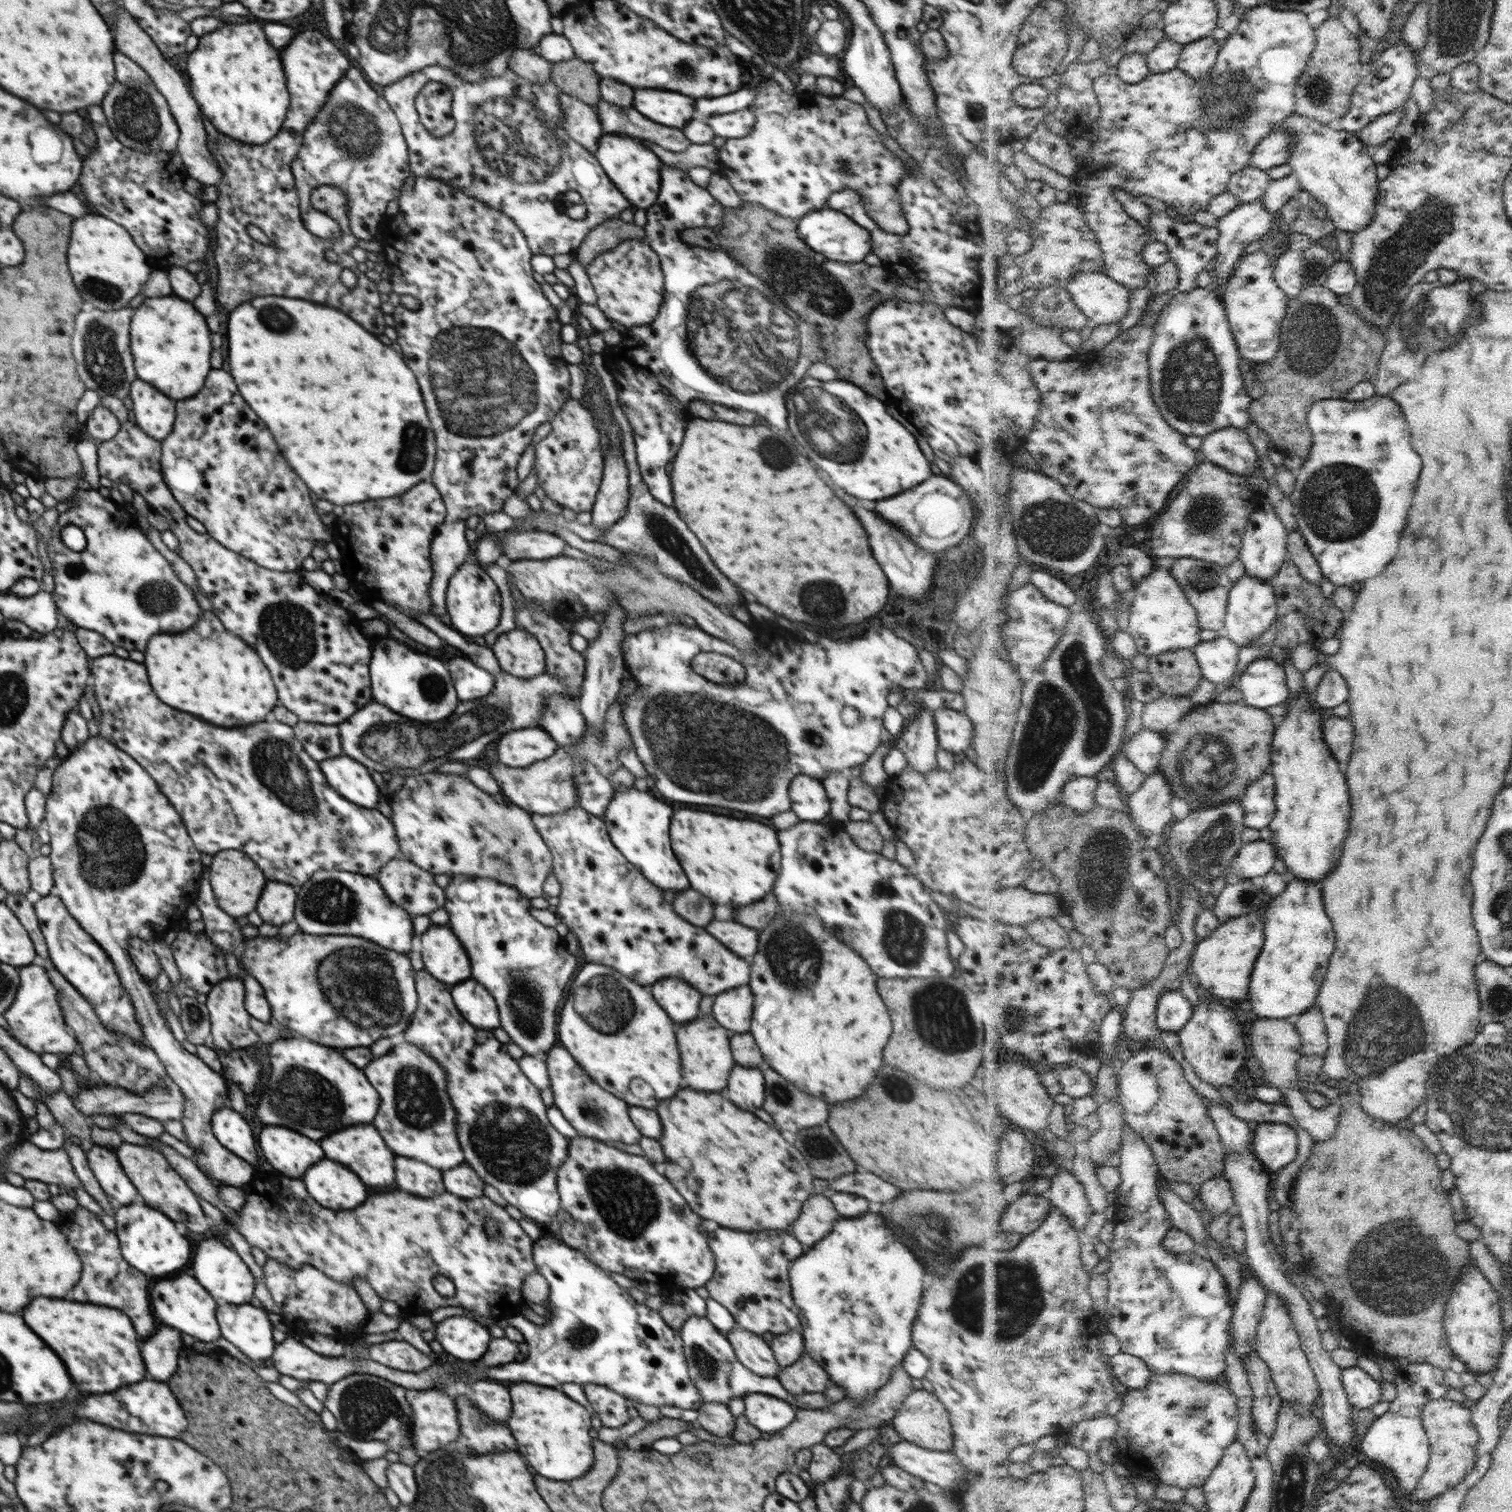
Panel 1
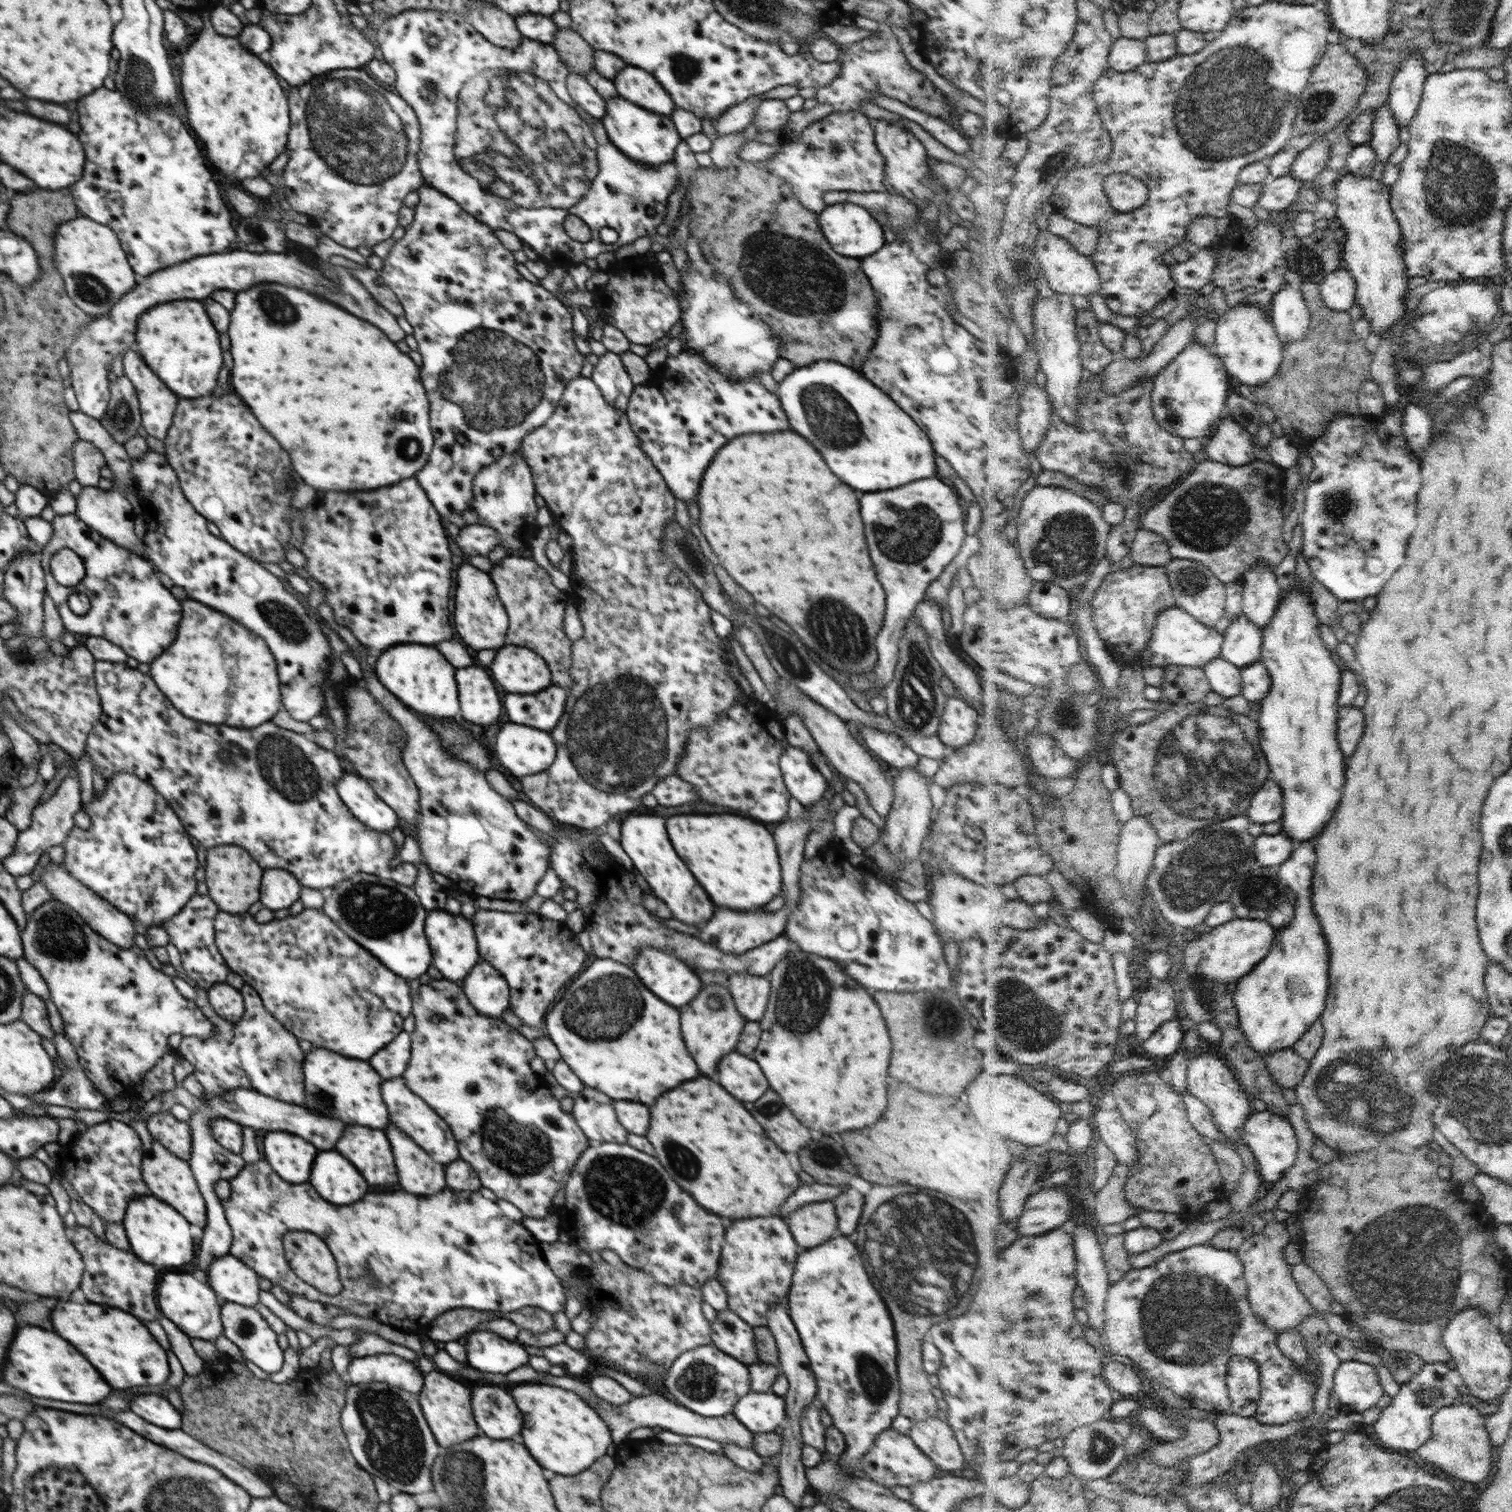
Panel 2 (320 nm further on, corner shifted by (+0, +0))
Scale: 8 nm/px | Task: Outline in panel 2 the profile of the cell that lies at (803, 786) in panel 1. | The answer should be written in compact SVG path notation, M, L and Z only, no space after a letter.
M789 744L780 755L779 766L792 799L805 808L820 804L826 796L827 781L805 750Z

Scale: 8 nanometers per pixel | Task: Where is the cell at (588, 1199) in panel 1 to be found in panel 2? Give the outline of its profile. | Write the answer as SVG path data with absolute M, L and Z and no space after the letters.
M628 1143L593 1144L576 1161L565 1190L565 1202L557 1211L559 1226L582 1252L594 1252L597 1256L603 1250L611 1250L627 1266L646 1272L666 1286L688 1284L701 1288L708 1280L716 1279L726 1227L732 1220L700 1208L696 1200L662 1170L662 1164L654 1156L640 1152Z

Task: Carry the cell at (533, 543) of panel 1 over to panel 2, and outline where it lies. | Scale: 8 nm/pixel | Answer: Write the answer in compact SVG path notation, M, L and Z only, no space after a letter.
M478 523L461 528L455 540L465 558L478 555L487 556L499 545L497 532L489 526L482 526Z

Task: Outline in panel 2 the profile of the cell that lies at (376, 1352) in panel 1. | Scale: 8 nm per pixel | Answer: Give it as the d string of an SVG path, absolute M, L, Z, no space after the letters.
M373 1354L353 1358L348 1365L347 1376L350 1385L382 1382L405 1392L420 1392L424 1374L416 1364L394 1354Z

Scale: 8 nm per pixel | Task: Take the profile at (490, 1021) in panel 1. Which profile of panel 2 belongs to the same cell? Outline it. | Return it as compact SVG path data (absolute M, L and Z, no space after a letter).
M484 959L461 982L469 1003L481 1015L499 1017L509 1007L509 984L500 971Z

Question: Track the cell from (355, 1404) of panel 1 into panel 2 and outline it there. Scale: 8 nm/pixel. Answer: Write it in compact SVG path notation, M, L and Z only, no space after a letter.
M374 1381L350 1385L346 1393L342 1427L348 1448L362 1470L386 1480L393 1492L415 1495L433 1490L431 1468L440 1445L434 1440L416 1396Z

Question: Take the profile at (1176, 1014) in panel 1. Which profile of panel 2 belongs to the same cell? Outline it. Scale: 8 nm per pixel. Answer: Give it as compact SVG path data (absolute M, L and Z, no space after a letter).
M1175 1018L1169 1020L1151 1039L1144 1042L1144 1048L1150 1057L1172 1057L1184 1044L1187 1036L1182 1021Z

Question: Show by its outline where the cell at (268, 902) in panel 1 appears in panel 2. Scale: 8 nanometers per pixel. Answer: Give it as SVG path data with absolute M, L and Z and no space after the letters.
M263 869L260 902L272 911L290 909L298 900L301 884L290 872L282 869Z

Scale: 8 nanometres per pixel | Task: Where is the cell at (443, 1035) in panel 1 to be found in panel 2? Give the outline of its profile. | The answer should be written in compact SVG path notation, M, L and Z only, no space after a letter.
M431 979L427 984L420 985L420 992L413 998L411 1012L415 1018L415 1028L411 1032L411 1057L404 1071L403 1077L410 1091L416 1093L428 1106L435 1109L436 1114L443 1118L447 1123L453 1135L457 1139L458 1150L460 1150L460 1158L466 1160L475 1171L481 1180L484 1188L489 1188L502 1200L512 1202L517 1206L526 1217L545 1217L553 1211L554 1196L560 1190L565 1180L569 1178L569 1173L575 1168L576 1161L584 1150L593 1143L584 1134L584 1131L578 1126L576 1119L572 1113L567 1113L562 1110L560 1101L556 1099L554 1104L542 1104L542 1098L536 1098L534 1094L538 1092L538 1075L530 1070L530 1061L537 1054L532 1042L527 1040L517 1029L506 1024L502 1018L489 1017L481 1015L472 1004L469 1003L468 997L464 994L460 983L442 979Z

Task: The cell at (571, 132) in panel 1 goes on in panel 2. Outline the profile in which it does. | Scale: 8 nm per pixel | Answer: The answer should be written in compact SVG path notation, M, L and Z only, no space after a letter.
M569 73L567 90L576 104L579 104L590 116L601 120L606 110L605 98L588 84L584 75Z

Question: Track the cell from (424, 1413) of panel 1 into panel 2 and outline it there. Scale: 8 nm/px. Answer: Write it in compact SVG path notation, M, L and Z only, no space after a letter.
M431 1371L424 1377L424 1386L420 1392L420 1406L438 1444L446 1448L446 1446L473 1439L478 1434L478 1426L472 1416L470 1390L460 1382L444 1376L443 1372Z

